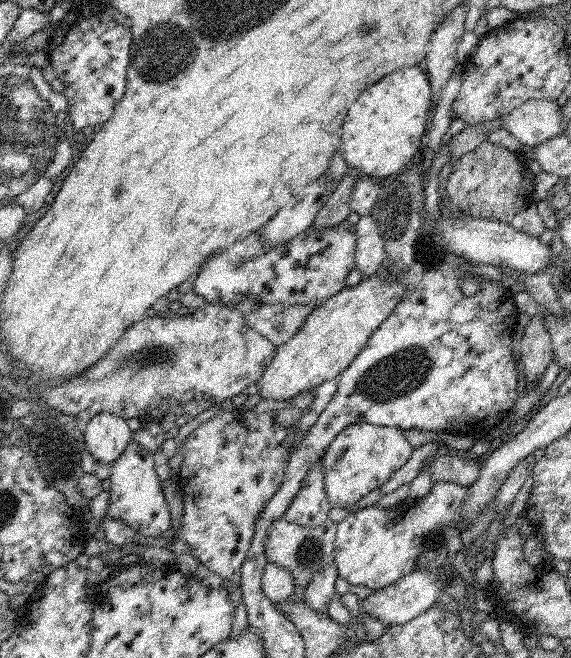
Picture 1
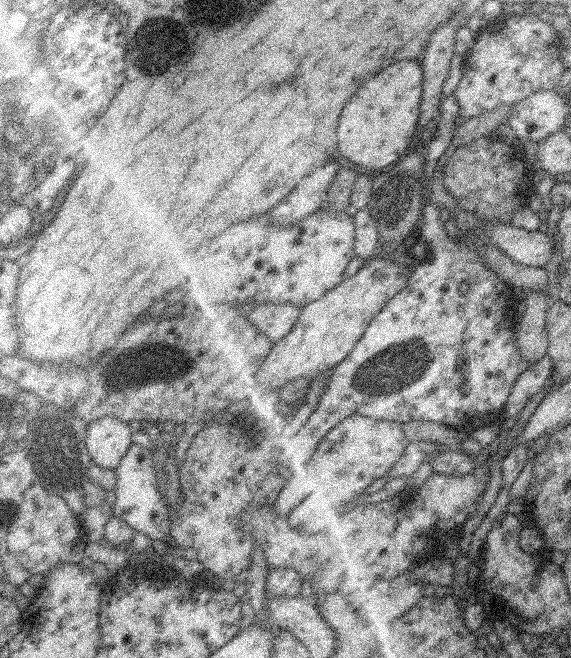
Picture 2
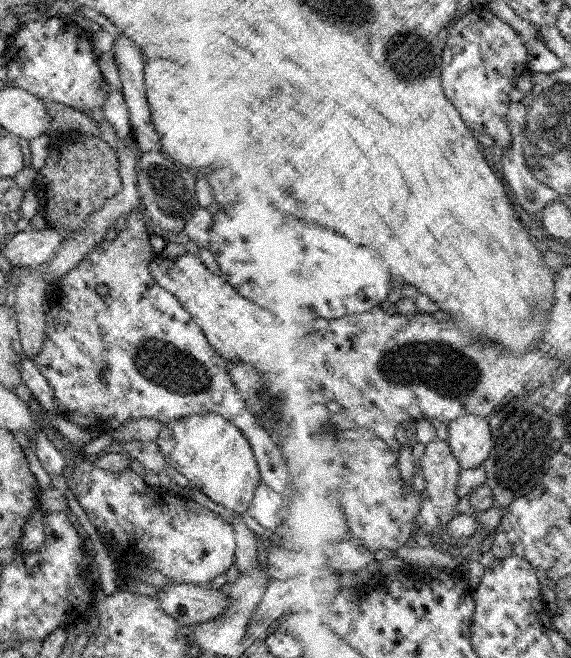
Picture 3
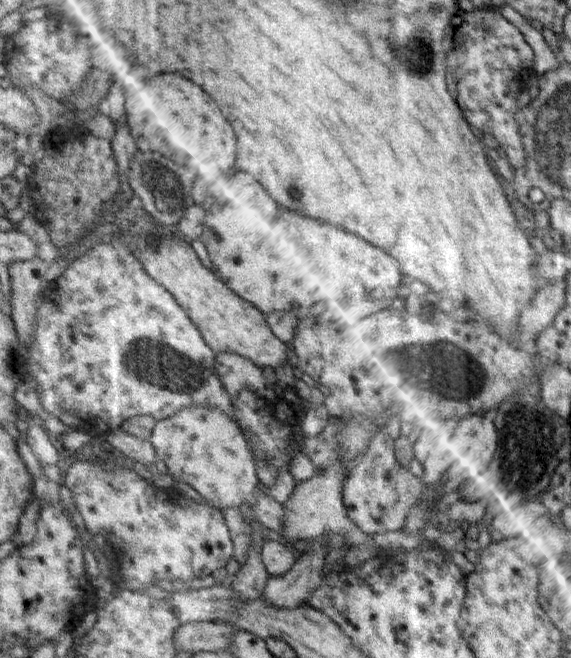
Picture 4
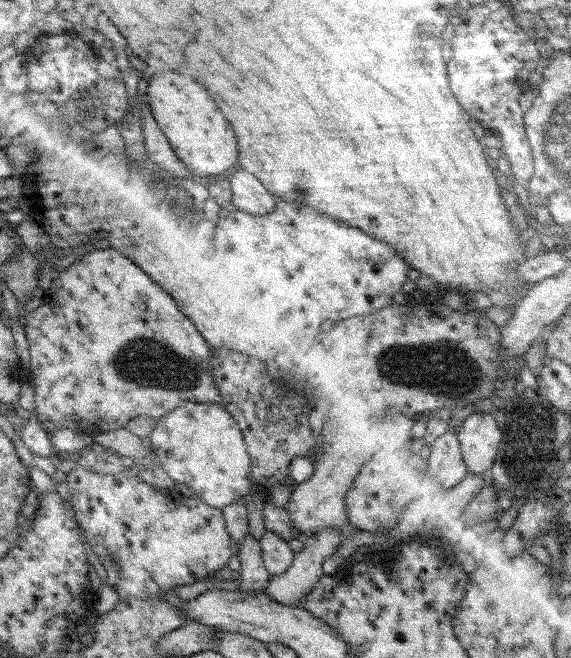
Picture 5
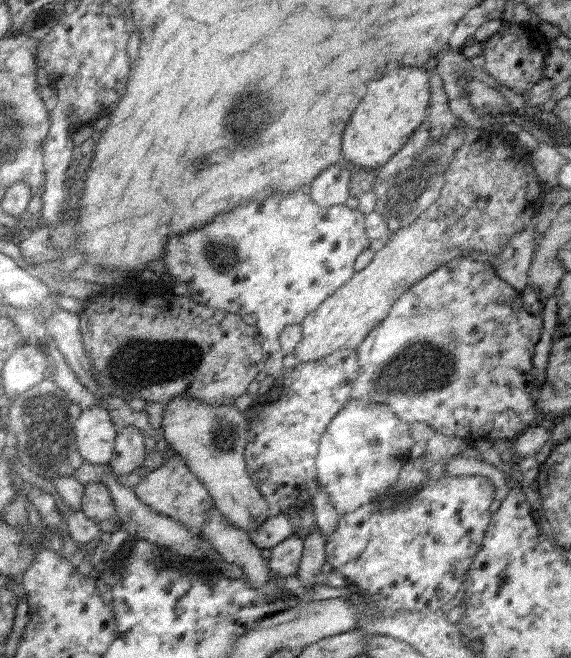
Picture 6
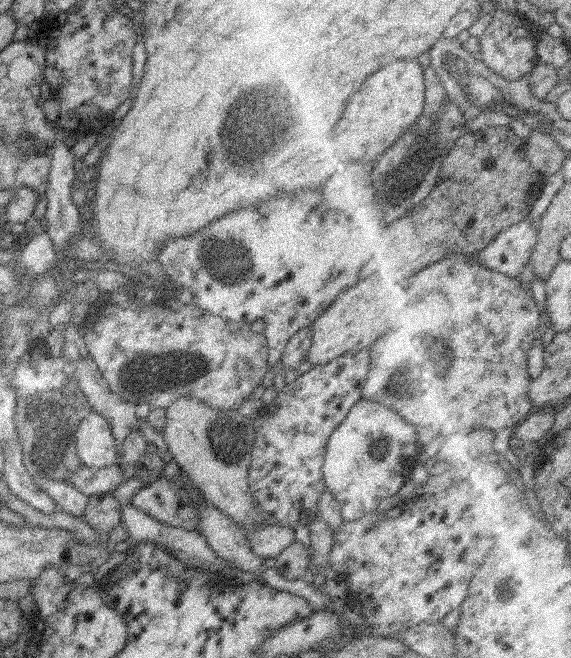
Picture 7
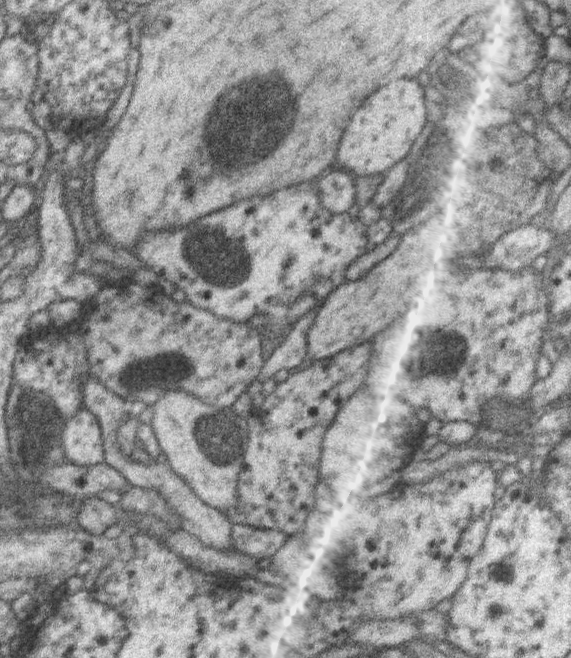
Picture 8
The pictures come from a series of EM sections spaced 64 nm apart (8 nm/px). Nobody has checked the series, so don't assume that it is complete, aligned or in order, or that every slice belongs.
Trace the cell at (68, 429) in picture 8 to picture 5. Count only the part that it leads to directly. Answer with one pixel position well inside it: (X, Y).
(479, 435)

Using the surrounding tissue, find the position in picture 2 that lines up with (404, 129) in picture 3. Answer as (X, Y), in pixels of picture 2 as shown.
(163, 117)

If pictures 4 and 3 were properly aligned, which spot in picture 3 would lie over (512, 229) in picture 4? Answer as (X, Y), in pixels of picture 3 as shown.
(507, 228)

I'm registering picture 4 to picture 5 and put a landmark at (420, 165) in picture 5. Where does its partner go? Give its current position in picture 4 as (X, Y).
(419, 166)

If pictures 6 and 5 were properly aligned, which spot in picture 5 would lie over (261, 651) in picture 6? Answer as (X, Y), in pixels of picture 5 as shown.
(302, 645)

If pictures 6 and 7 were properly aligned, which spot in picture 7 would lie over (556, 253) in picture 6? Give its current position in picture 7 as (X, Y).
(551, 245)

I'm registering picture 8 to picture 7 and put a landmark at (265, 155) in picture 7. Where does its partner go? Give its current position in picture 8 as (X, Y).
(257, 155)

